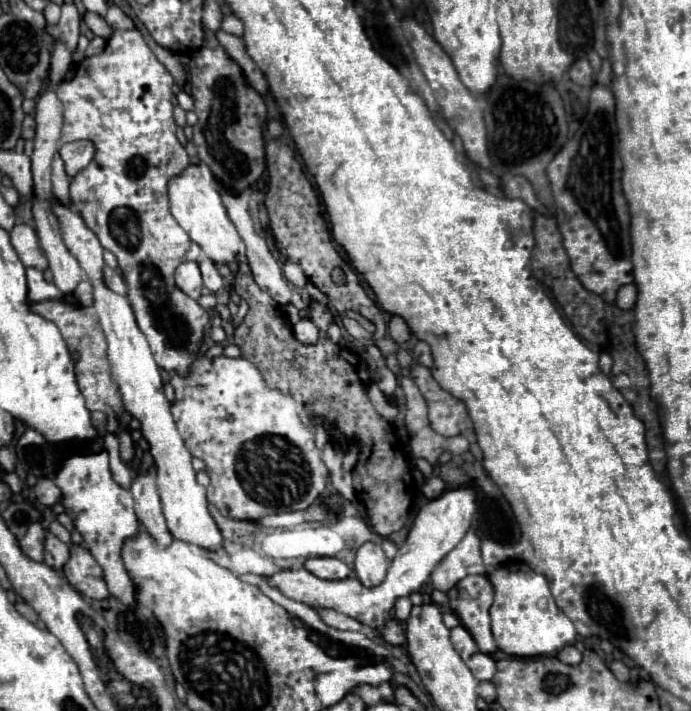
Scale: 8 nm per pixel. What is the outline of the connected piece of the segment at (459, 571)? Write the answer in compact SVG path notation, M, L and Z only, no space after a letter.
M470 530L464 540L434 568L430 580L436 590L448 592L468 574L484 574L482 558L480 558L480 534Z

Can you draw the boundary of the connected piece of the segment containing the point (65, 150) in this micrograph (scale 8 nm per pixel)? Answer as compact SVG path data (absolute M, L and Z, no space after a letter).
M86 140L62 144L58 152L60 152L62 160L64 160L66 174L68 174L70 178L76 176L80 170L84 170L84 168L92 162L92 158L94 158L94 154L96 154L92 142L86 142Z

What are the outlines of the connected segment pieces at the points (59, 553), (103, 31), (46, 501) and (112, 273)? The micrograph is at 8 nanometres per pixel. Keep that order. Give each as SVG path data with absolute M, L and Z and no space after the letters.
M46 534L44 546L46 546L48 554L52 556L52 560L44 560L44 562L46 562L50 568L54 568L54 570L62 570L62 566L66 564L66 560L68 560L68 556L70 556L68 546L66 546L60 538L56 538L56 536L52 536L52 534Z
M92 12L84 14L84 24L86 24L96 36L100 36L100 38L104 38L104 40L108 40L110 34L112 34L112 28L110 28L110 26L104 22L104 18L98 16L98 14L92 14Z
M44 478L44 480L40 480L36 484L36 492L38 492L40 504L44 504L44 506L54 506L60 500L60 496L62 496L60 488L52 480L48 480L48 478Z
M104 266L104 282L106 282L106 286L108 286L112 292L126 296L126 284L124 284L122 276L120 276L116 270Z

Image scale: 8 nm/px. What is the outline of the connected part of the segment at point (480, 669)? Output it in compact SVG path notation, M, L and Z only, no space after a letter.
M478 652L466 664L478 682L490 682L496 674L496 660L490 654Z

